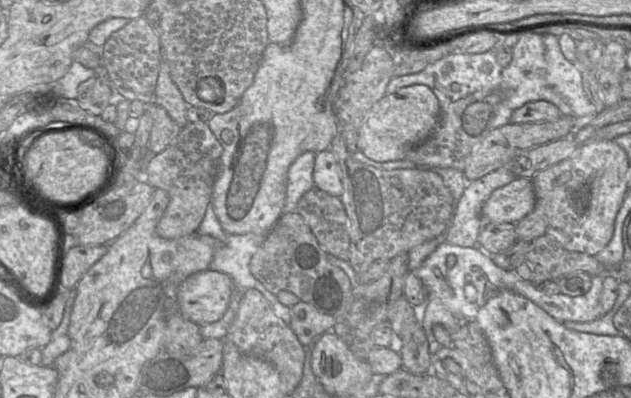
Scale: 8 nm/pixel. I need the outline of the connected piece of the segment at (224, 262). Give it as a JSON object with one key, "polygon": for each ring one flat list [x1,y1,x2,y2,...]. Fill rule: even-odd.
{"polygon":[[210,201,204,218,202,222,200,223,200,226,196,232,198,235,210,235,214,237,218,241,218,247,215,250,213,254,212,261,210,263,209,269,213,271,219,271,222,273,225,273,228,275,233,282,233,291,232,295,230,297,230,301,228,304,228,308,223,315,223,317,214,323,202,325,200,327,200,333,203,337,203,339,222,339,224,340,225,336,227,335,228,329,238,311,239,303,244,295,244,292,247,289,256,289,258,290,270,303,275,315,279,318,281,318,287,325,290,324,291,321,291,309,282,303,277,299,277,296,270,291,268,291,263,284,258,281,250,272,249,264,251,261,251,258,257,251,257,249,262,244,265,235,257,235,254,233,246,233,246,234,228,234,226,233,216,215,213,209,213,204]]}

